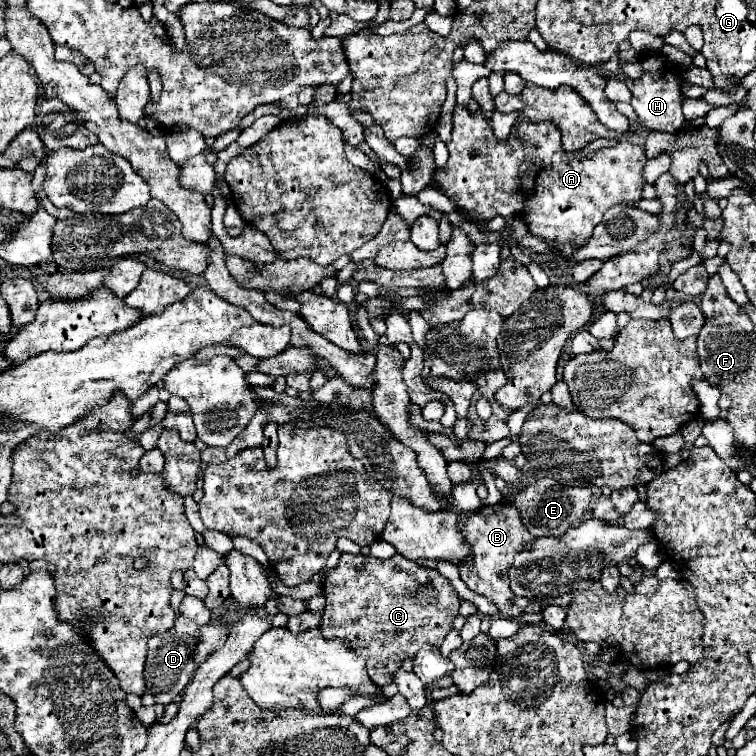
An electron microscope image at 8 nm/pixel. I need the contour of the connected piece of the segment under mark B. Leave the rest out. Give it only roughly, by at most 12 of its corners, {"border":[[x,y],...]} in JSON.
{"border":[[482,506],[468,518],[472,556],[458,566],[472,592],[500,616],[524,608],[508,588],[508,568],[532,548],[516,508]]}

